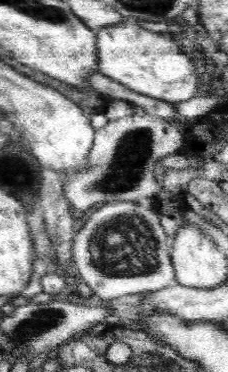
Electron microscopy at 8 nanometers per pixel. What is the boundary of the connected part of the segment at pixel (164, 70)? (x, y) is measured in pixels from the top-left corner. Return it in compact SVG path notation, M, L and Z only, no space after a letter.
M121 21L111 27L95 29L96 65L99 73L115 79L137 94L148 95L166 102L181 103L199 95L202 82L195 72L192 56L180 51L173 39L147 31L131 21Z

